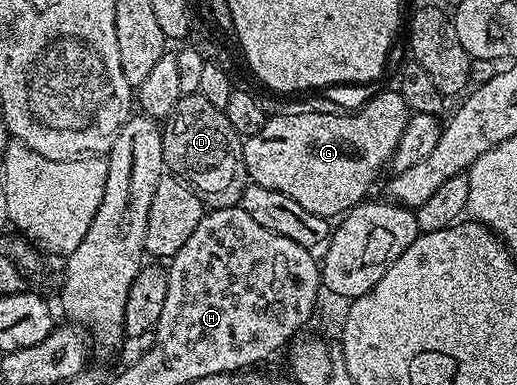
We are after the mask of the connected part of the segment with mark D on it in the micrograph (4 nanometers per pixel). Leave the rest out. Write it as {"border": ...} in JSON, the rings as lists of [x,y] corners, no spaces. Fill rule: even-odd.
{"border":[[[182,94],[164,121],[161,141],[166,169],[185,181],[202,205],[210,209],[240,205],[245,185],[250,183],[243,158],[245,145],[222,109],[211,106],[199,94]]]}

